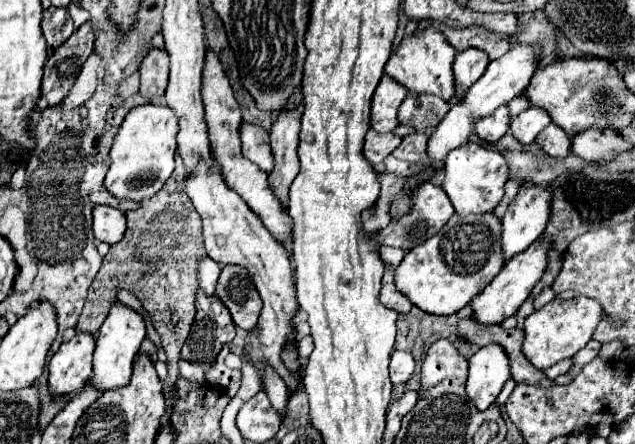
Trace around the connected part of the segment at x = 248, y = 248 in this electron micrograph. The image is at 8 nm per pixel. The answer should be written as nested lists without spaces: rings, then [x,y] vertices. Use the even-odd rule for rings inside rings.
[[[212,160],[212,170],[208,170],[206,162],[198,164],[196,176],[188,178],[188,182],[186,182],[186,194],[190,196],[196,212],[202,218],[206,254],[222,266],[234,264],[234,266],[246,268],[264,302],[256,328],[248,332],[248,338],[244,344],[244,354],[248,356],[248,360],[252,364],[256,364],[260,380],[264,378],[266,364],[270,368],[274,368],[274,372],[284,380],[288,394],[292,396],[294,392],[298,392],[302,378],[300,378],[300,372],[288,370],[280,358],[282,350],[286,350],[288,344],[292,344],[294,348],[298,344],[298,332],[294,326],[298,304],[296,304],[296,290],[294,290],[294,270],[292,270],[288,250],[284,248],[284,244],[280,240],[276,240],[264,228],[260,218],[248,208],[248,204],[234,190],[230,190],[226,186],[226,182],[220,174],[220,168],[214,160]],[[286,330],[292,330],[288,336],[288,342],[286,342]]]

